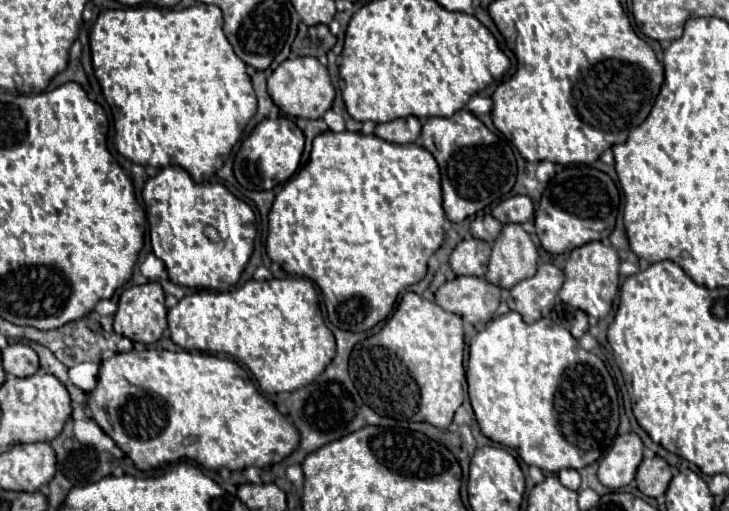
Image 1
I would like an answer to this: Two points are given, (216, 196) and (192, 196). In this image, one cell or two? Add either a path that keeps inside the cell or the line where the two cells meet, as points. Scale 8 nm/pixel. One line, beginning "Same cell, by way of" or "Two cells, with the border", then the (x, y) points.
Same cell, by way of (214, 196), (204, 188)

